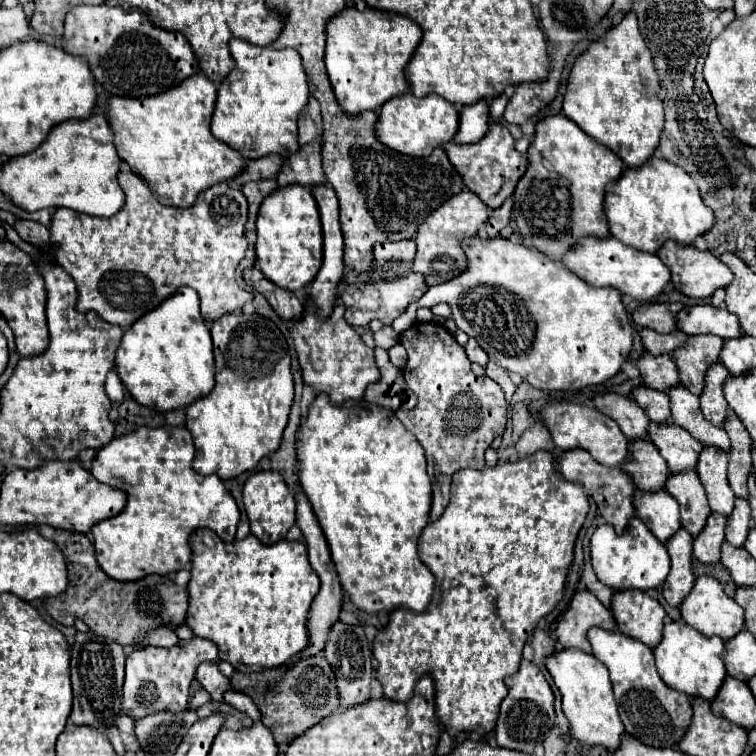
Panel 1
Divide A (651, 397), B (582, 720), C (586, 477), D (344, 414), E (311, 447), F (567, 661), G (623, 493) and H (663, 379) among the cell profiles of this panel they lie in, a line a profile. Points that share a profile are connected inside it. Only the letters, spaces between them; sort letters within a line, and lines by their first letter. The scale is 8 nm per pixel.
A
B F
C G
D E
H

